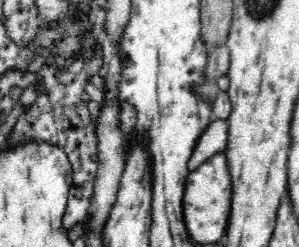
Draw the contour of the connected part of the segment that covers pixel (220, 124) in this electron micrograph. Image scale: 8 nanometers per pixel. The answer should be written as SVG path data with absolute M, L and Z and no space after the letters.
M212 118L198 137L198 142L189 158L187 167L194 171L212 155L226 149L228 124L222 119Z

